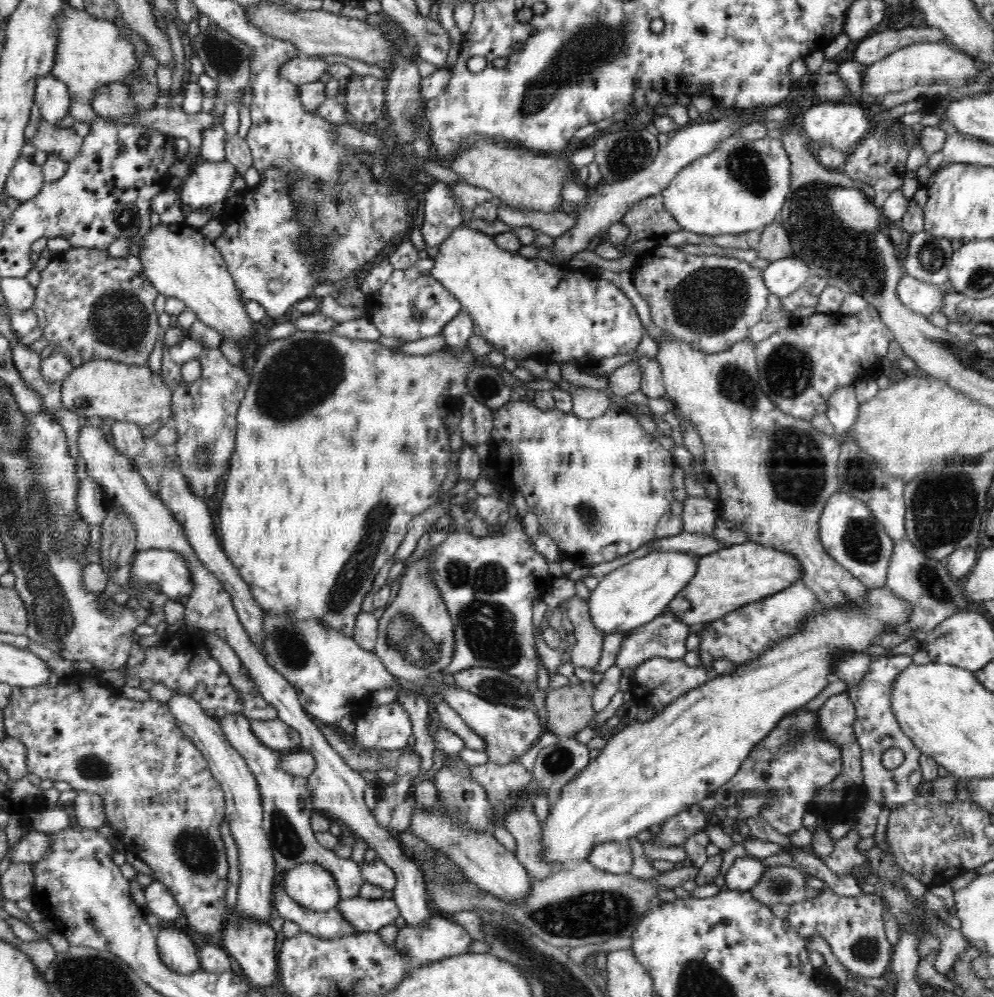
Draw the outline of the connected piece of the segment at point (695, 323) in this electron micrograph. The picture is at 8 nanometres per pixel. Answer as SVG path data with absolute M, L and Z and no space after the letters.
M662 244L652 251L642 252L639 256L637 256L636 262L628 271L631 272L631 276L634 276L632 282L635 284L636 290L649 304L650 315L652 316L652 327L661 332L666 331L670 337L684 341L684 343L690 345L690 347L694 347L694 350L702 351L702 353L710 355L717 354L729 350L736 342L747 338L749 330L761 321L761 318L763 318L762 316L768 307L768 296L770 296L770 291L764 282L763 271L758 268L753 268L745 261L736 258L722 257L717 255L696 256L682 252L678 247Z

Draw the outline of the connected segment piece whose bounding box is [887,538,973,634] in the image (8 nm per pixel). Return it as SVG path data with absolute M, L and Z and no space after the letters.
M907 538L894 542L887 570L887 586L896 597L910 605L908 624L926 634L930 634L942 620L950 618L952 614L973 607L961 583L948 574L946 564L926 558Z

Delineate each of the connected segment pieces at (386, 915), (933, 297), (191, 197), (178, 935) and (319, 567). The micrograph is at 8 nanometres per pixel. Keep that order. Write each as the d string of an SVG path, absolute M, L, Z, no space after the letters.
M344 898L338 902L342 917L360 933L378 933L388 924L394 924L400 915L398 905L392 899Z
M904 272L898 282L897 293L906 307L924 317L942 313L945 291L942 287L925 283Z
M227 160L194 164L180 190L181 202L194 209L225 201L234 182L235 166Z
M175 927L159 928L157 950L161 961L181 976L201 969L199 950L184 930Z
M298 331L294 336L289 338L284 338L276 341L270 341L263 350L260 352L256 365L254 366L253 377L251 378L251 383L249 388L246 390L245 398L242 400L241 406L238 408L237 412L237 423L238 428L236 432L236 450L234 450L233 457L230 460L230 470L228 471L228 478L226 478L226 484L224 484L224 496L220 502L220 542L223 553L233 562L233 565L238 568L240 576L244 579L244 582L248 584L252 593L252 599L258 603L258 607L266 612L273 612L273 614L289 614L293 618L293 622L304 622L304 620L310 620L310 618L315 618L318 622L321 622L322 626L325 628L331 628L336 632L341 632L346 636L353 636L355 629L356 618L358 613L361 612L361 606L366 598L366 594L372 590L372 584L374 584L374 578L376 574L387 560L392 559L397 552L397 548L400 546L402 540L408 532L408 527L410 521L419 514L422 514L427 508L436 504L440 496L440 488L442 482L446 480L448 476L448 470L450 470L451 465L451 446L450 446L450 435L446 429L446 416L452 411L454 404L461 400L462 398L470 398L469 389L466 387L466 376L474 368L478 366L482 359L476 358L474 353L470 352L468 349L468 344L465 350L458 351L458 349L452 349L450 347L445 348L444 351L440 350L437 354L428 354L427 356L406 356L400 352L400 350L386 348L380 345L377 341L372 342L372 340L359 340L343 338L340 336L332 335L330 331Z

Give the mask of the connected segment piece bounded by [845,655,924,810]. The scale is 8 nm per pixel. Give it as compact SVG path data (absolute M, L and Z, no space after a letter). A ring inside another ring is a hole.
M908 655L880 657L871 662L869 671L864 674L856 686L845 688L857 714L853 727L858 744L861 746L863 786L866 789L867 798L877 801L891 810L916 798L919 784L924 781L922 780L922 769L918 763L921 752L903 733L890 706L894 682L896 682L898 674L910 664L913 664L912 656ZM888 748L900 748L905 756L903 763L893 770L886 769L882 764L882 752L886 752Z

